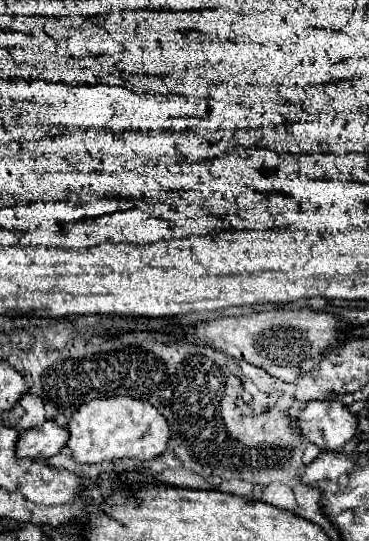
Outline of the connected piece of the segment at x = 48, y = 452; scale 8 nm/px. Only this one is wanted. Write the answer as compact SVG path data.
M46 421L44 425L20 433L16 445L16 457L34 461L48 459L60 453L60 449L66 445L66 439L68 431L64 427L58 427L54 421Z

